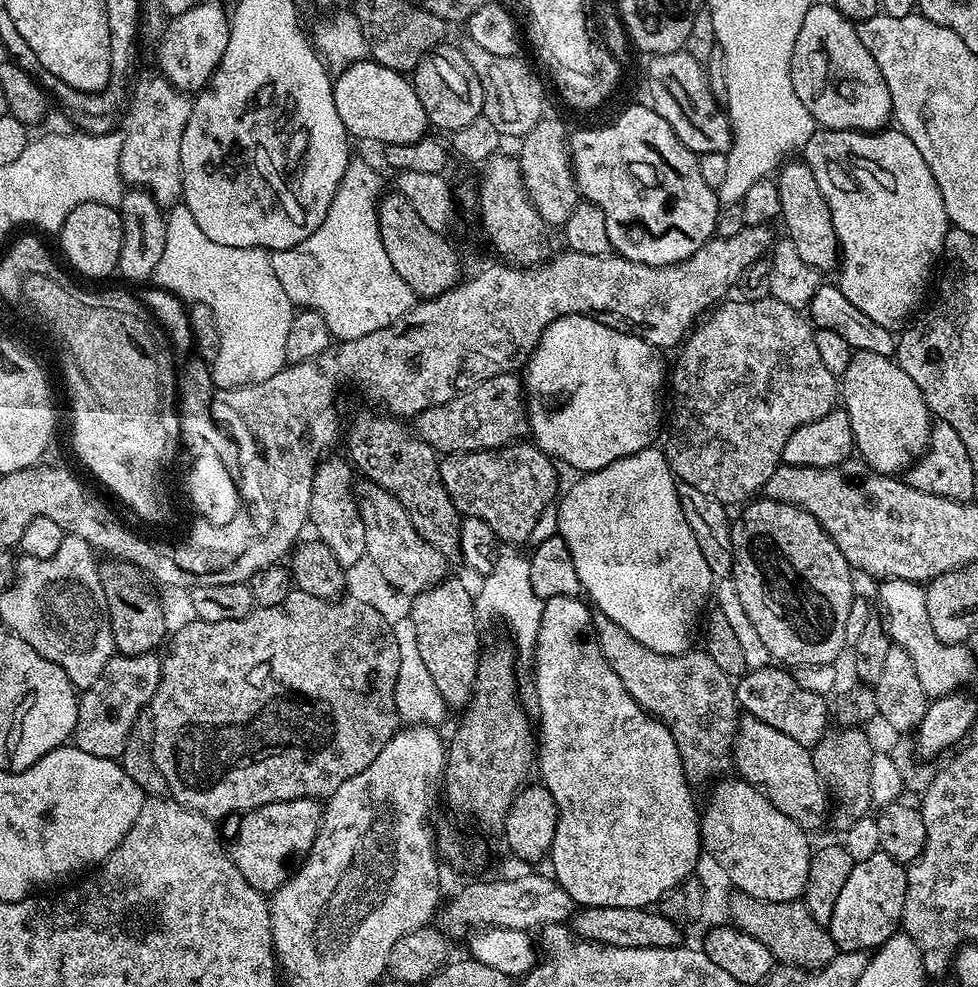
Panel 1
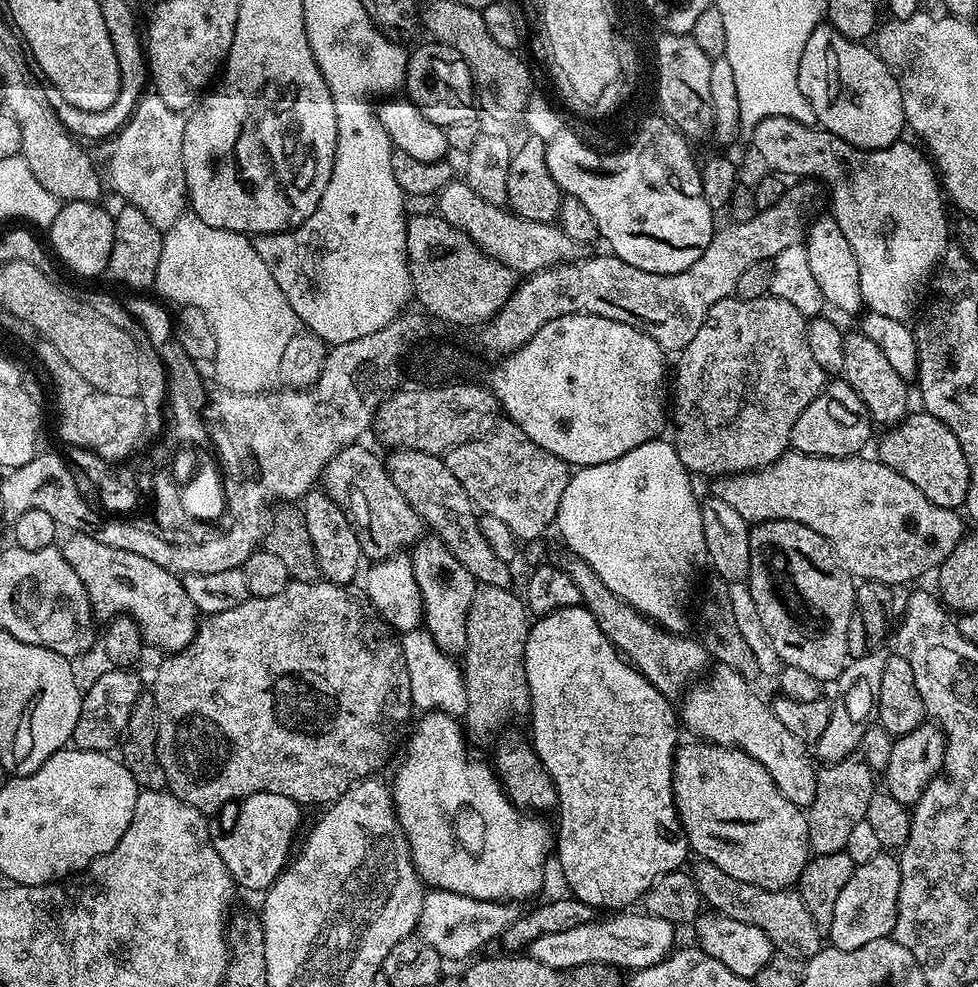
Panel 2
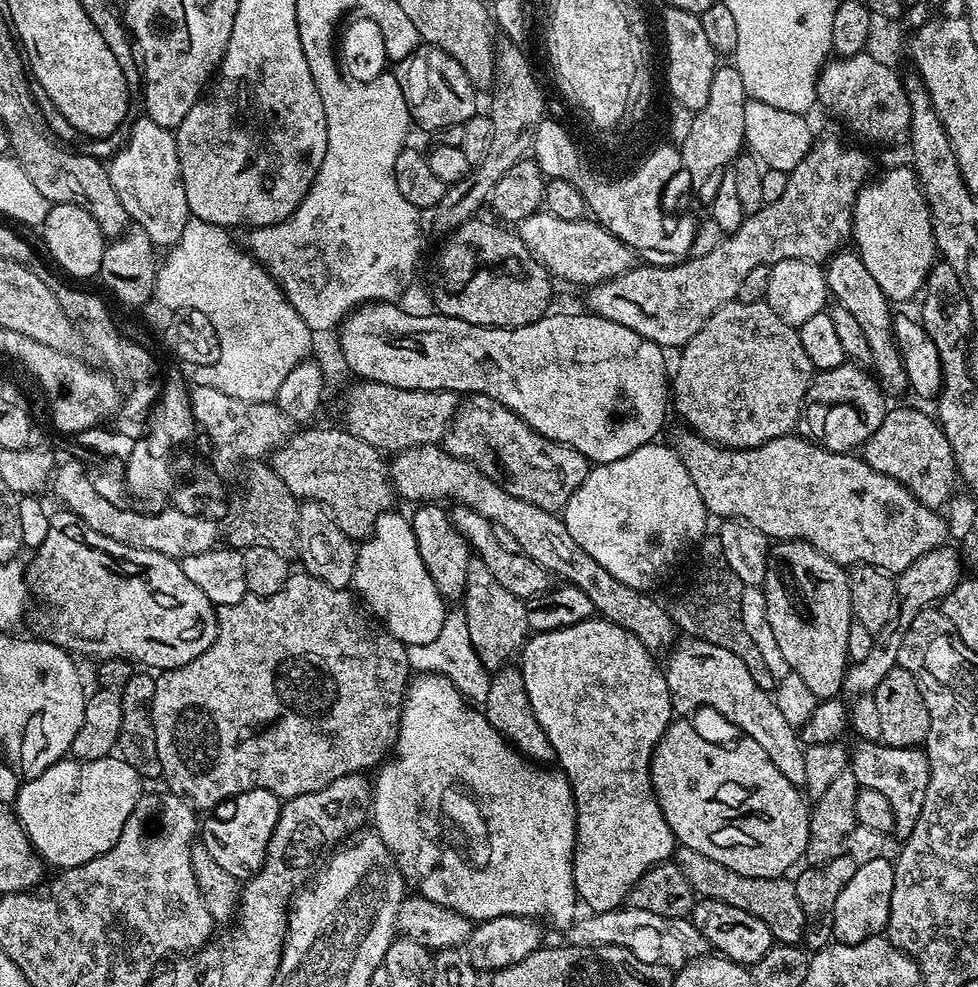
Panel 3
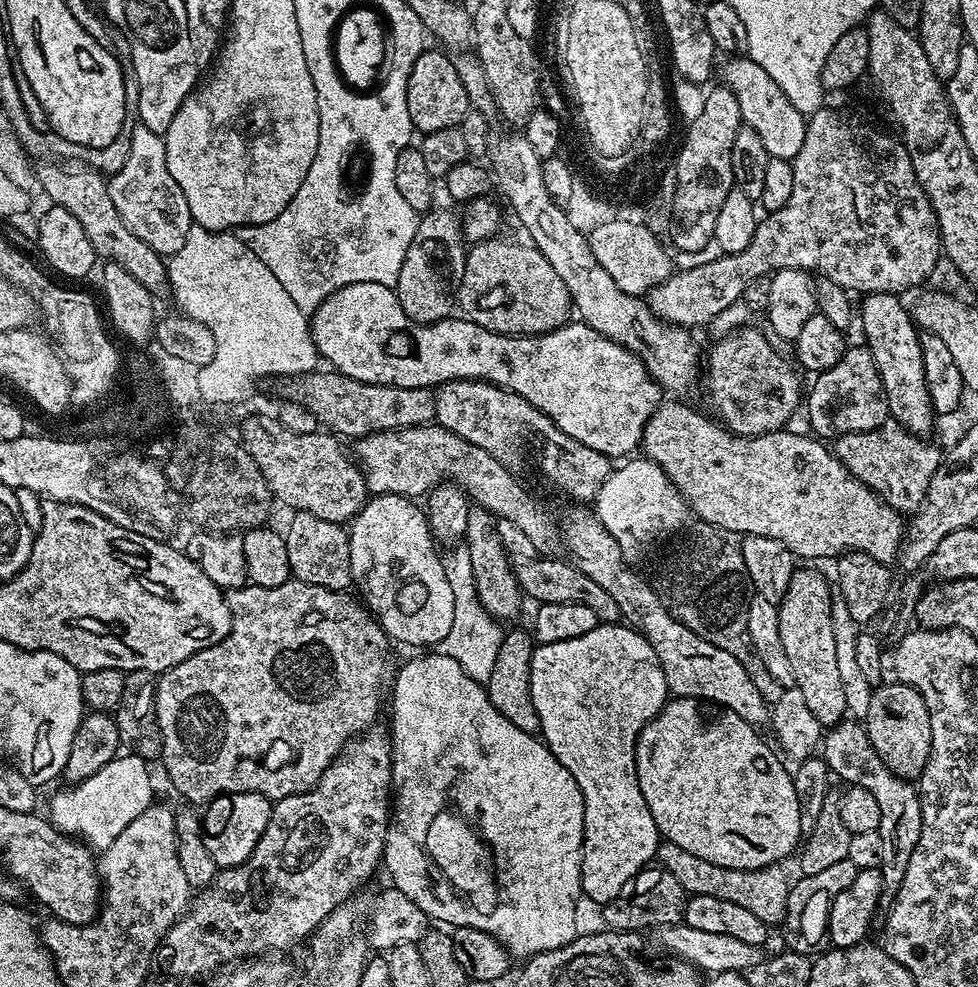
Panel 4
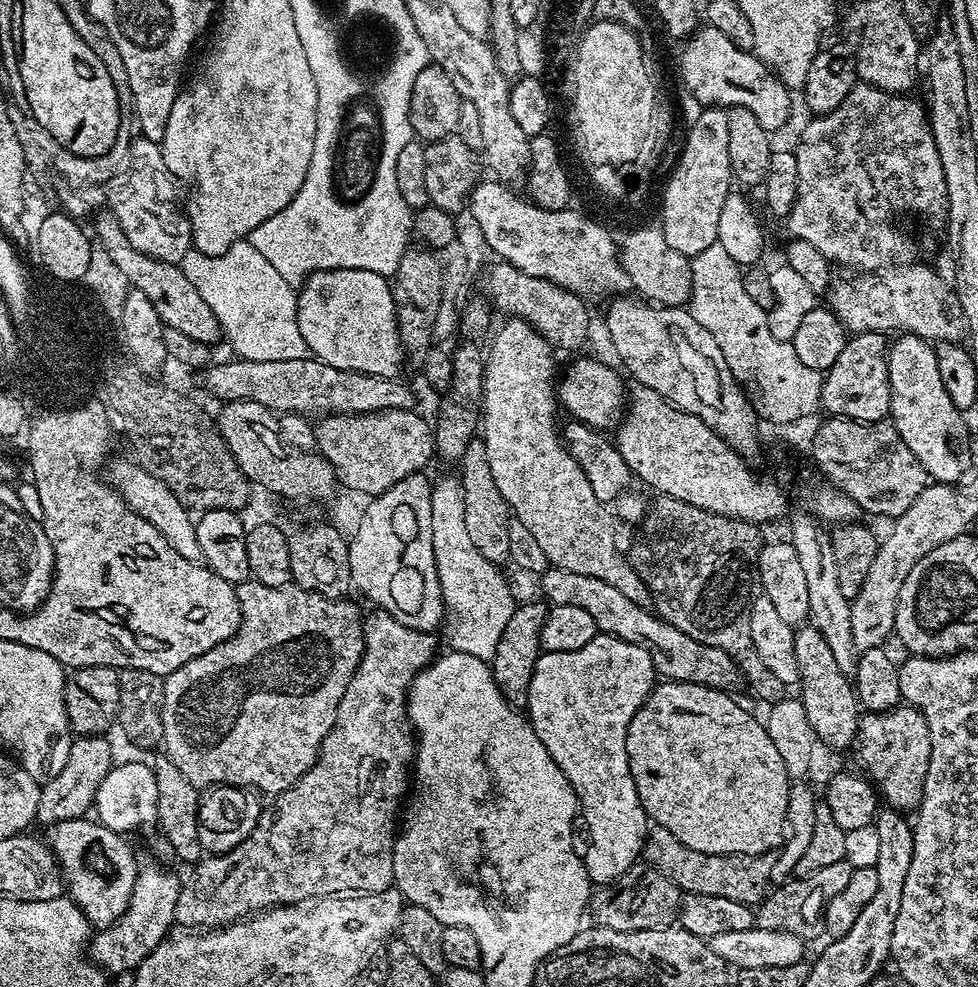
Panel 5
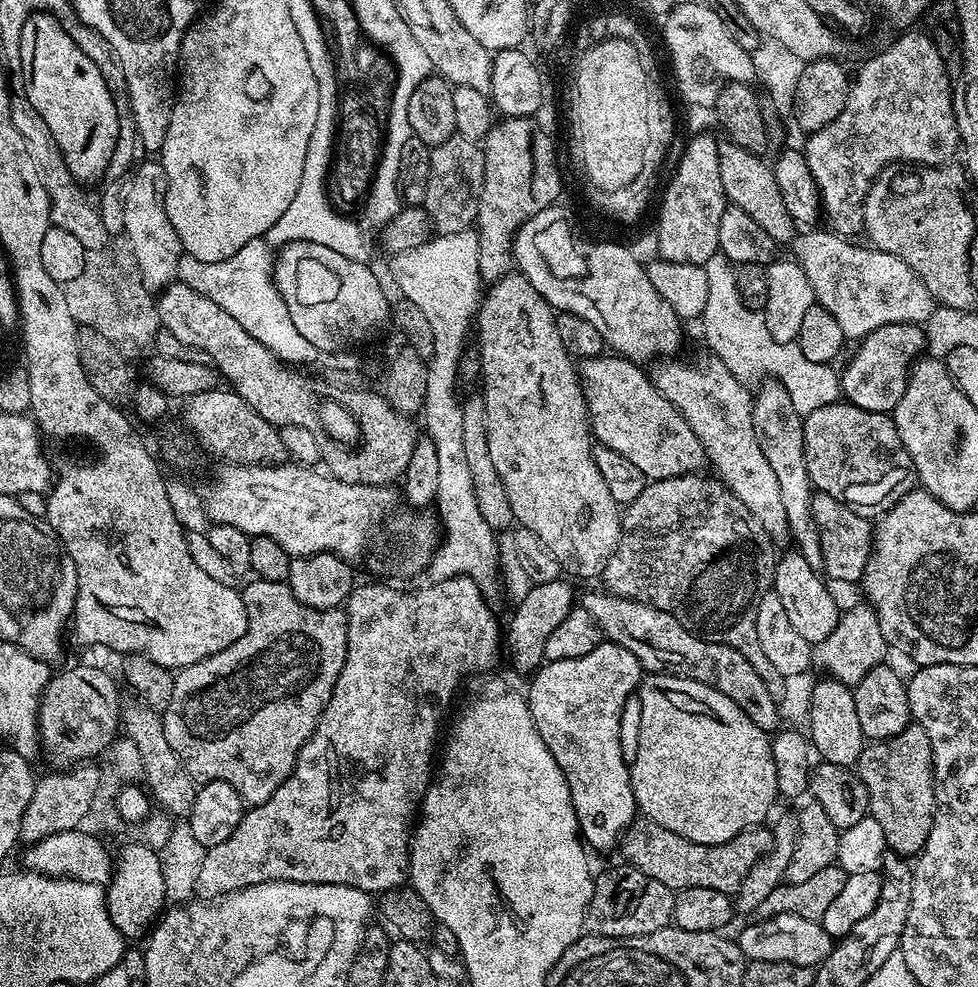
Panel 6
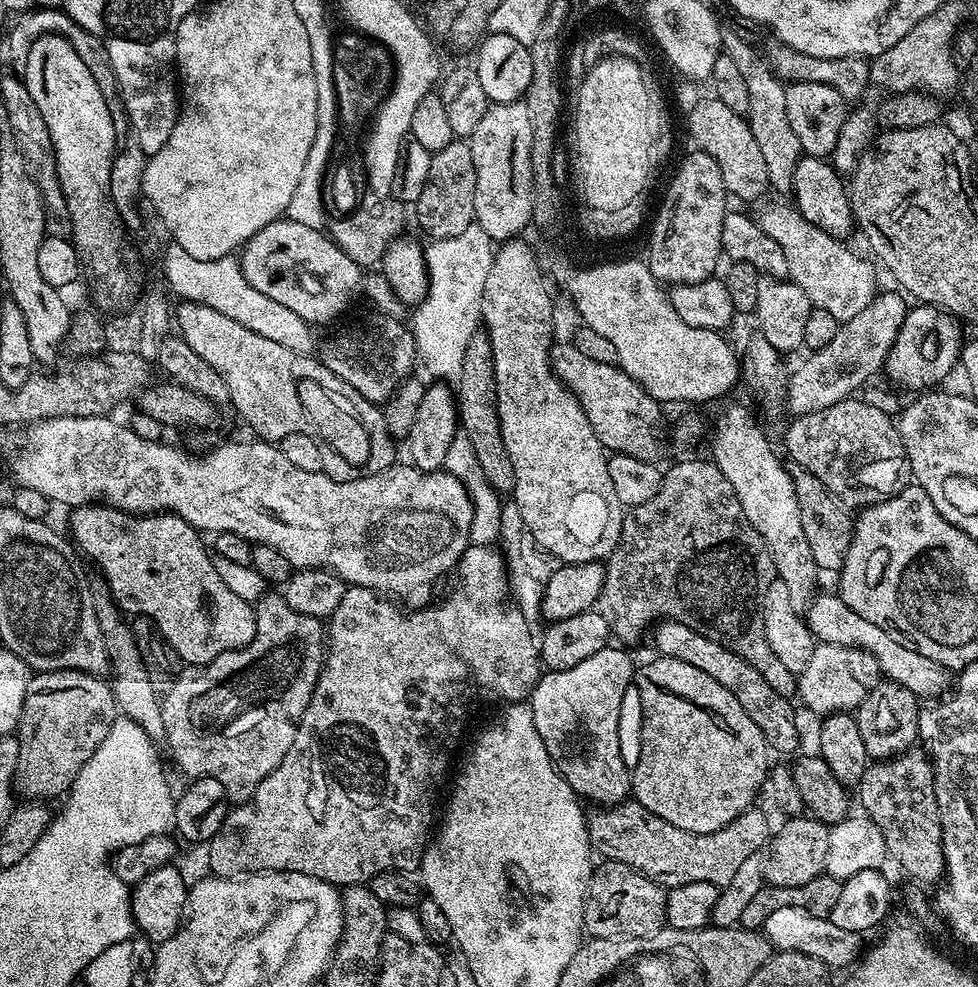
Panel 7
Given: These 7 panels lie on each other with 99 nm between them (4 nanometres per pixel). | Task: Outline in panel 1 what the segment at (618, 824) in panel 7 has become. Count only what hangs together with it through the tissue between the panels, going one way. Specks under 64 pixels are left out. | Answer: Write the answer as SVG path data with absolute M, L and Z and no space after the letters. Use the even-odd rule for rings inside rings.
M733 891L728 900L728 916L735 927L758 938L766 950L770 950L773 961L805 970L825 968L837 954L837 947L827 927L818 922L804 905L803 899L790 902L766 902L762 898L750 898L750 894Z

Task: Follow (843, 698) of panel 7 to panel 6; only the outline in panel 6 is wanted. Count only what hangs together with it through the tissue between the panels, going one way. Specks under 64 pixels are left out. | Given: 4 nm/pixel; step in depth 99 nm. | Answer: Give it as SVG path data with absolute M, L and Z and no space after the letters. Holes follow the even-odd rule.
M861 602L853 606L849 612L841 615L834 630L824 640L814 645L812 650L813 665L826 672L831 679L842 681L843 684L855 686L858 681L878 664L885 663L884 656L890 652L888 639L882 634L882 626L878 622L876 612L871 604Z

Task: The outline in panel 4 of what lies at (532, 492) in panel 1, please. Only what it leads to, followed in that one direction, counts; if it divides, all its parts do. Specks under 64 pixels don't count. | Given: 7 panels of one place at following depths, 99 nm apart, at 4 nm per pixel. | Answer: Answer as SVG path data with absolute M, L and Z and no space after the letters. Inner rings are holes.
M451 380L439 385L434 392L436 398L435 423L465 439L474 446L488 451L494 458L507 461L512 440L508 436L524 436L524 440L536 451L540 459L540 472L549 476L566 495L576 498L578 502L592 502L596 492L612 473L613 461L590 450L582 442L570 438L542 410L538 410L526 398L489 384L487 380Z

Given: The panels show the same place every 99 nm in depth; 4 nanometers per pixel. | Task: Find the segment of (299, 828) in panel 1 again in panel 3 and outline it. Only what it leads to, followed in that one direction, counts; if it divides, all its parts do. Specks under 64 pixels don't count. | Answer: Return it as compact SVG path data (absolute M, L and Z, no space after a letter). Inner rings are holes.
M255 788L246 790L242 794L232 797L230 802L221 804L218 811L209 815L212 817L205 824L203 821L202 824L202 842L206 846L206 850L210 850L210 858L214 858L214 862L221 864L229 874L234 874L234 878L241 882L258 874L258 870L264 865L266 850L270 846L270 836L274 834L274 830L278 826L281 803L281 797L275 796L270 790Z

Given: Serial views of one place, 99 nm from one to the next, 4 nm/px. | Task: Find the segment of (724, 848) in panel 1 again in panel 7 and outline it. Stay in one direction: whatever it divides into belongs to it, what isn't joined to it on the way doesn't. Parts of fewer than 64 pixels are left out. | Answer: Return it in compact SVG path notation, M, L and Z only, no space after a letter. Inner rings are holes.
M657 655L655 659L649 664L642 665L641 668L639 665L634 676L634 692L635 695L636 692L640 695L640 753L636 756L636 764L634 760L630 768L632 774L631 795L643 808L650 810L650 814L670 822L670 826L678 826L678 830L686 830L690 834L710 834L714 830L722 830L722 826L734 822L734 818L738 818L757 803L756 795L759 794L760 787L762 789L765 787L770 771L768 743L762 730L758 730L758 726L754 726L750 714L746 714L746 710L742 710L738 698L734 698L734 694L730 694L730 690L726 690L726 686L722 686L722 682L714 682L714 678L710 678L710 674L690 666L690 662L682 662L678 658L661 655Z

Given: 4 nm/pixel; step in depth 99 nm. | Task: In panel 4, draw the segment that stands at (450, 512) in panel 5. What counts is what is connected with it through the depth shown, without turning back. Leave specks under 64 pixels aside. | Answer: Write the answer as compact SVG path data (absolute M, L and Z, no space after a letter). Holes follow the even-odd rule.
M452 546L447 553L443 553L444 569L446 570L446 578L450 582L450 590L454 593L454 622L450 626L450 634L446 634L446 638L442 638L442 642L438 646L438 651L446 654L446 658L454 658L454 662L458 662L458 666L462 666L462 670L466 670L466 674L470 674L470 678L486 682L490 678L490 670L494 670L494 662L498 658L498 646L502 646L502 638L505 629L502 627L501 621L495 620L485 608L478 598L478 590L474 586L474 566L470 566L470 554L467 547Z

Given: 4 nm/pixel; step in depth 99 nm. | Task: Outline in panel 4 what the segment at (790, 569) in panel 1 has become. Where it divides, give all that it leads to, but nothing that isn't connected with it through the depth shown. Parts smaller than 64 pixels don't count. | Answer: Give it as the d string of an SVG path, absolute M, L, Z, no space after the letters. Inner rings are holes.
M800 566L793 572L786 594L779 602L778 634L782 634L782 646L786 650L786 659L793 670L794 686L802 690L806 703L814 718L822 726L839 724L846 716L846 697L842 690L842 678L838 674L837 652L834 650L833 623L831 621L831 608L834 592L828 589L828 580L820 572L815 572L815 567Z

